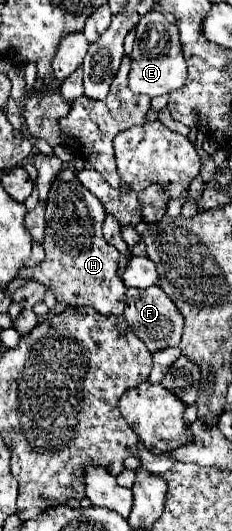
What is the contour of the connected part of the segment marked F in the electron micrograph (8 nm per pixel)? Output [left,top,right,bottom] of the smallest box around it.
[123,286,185,353]

